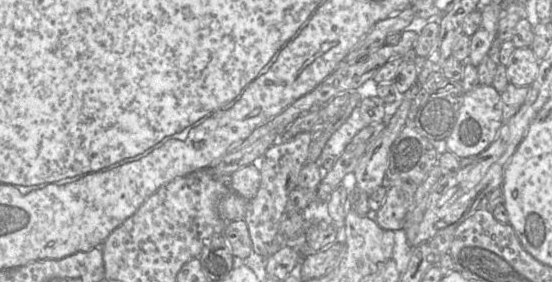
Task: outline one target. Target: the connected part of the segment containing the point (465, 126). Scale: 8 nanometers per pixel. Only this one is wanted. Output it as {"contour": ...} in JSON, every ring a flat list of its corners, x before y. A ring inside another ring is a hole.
{"contour":[[479,84,464,94,453,130,446,139,448,151,459,158,476,157,495,140,502,125,501,94,492,84]]}

